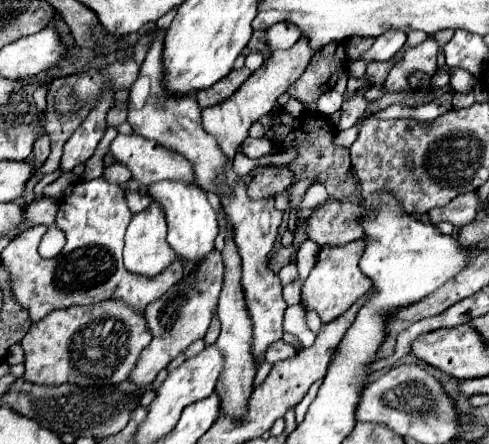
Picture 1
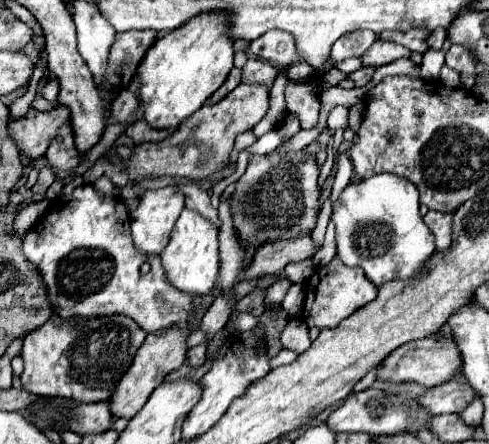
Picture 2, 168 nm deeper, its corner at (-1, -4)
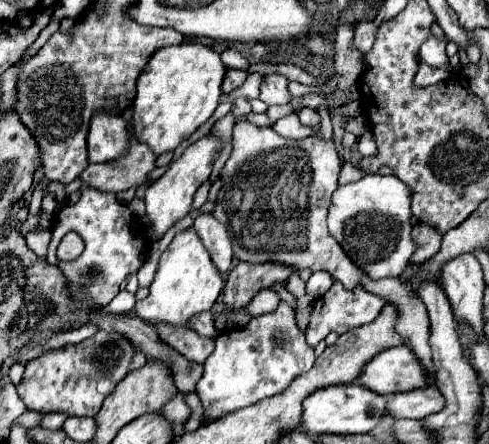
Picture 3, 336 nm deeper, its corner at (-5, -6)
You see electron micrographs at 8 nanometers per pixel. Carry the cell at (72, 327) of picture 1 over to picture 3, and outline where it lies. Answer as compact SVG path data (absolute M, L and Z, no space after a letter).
M99 330L81 344L47 352L29 362L21 382L17 384L17 394L25 402L27 410L35 410L39 414L63 412L67 416L95 416L105 396L109 396L127 376L133 356L135 348L125 336Z

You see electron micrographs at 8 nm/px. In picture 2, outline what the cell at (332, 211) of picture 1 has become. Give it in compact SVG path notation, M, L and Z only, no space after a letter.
M301 234L291 240L267 242L255 252L251 266L245 270L245 278L277 274L289 262L313 258L319 250L321 250L321 246L315 246L311 234Z

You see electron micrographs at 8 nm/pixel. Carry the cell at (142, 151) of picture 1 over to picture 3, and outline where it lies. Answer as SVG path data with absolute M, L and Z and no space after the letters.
M201 214L195 220L193 228L197 230L203 246L209 250L217 272L227 274L233 260L233 250L231 250L231 240L227 236L227 228L221 222L217 222L211 214Z

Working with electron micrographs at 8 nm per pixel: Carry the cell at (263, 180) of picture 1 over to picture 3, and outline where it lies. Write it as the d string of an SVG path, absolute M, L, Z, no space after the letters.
M239 120L233 128L231 144L233 152L219 172L223 186L211 214L227 224L235 258L251 264L277 262L293 270L325 270L347 290L355 290L361 284L385 302L393 302L393 306L399 308L397 332L417 356L427 374L427 384L435 386L435 364L429 350L429 316L421 298L417 298L409 282L403 282L401 278L373 280L363 274L327 232L327 210L343 166L333 140L313 136L289 140L279 136L273 128L259 128Z

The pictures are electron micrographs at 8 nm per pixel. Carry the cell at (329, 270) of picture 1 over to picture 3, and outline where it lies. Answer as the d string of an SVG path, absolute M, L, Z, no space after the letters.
M335 282L327 292L325 296L321 296L319 300L315 300L313 304L313 314L311 314L311 322L309 322L309 328L307 328L307 344L309 346L317 346L329 332L337 332L337 334L345 334L347 330L353 330L353 328L359 328L363 324L369 324L373 322L381 308L385 306L385 302L371 294L371 292L365 292L361 286L357 286L355 290L345 290L341 286L341 282Z

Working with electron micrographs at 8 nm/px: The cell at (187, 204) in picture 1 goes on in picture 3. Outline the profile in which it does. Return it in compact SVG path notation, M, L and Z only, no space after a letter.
M193 228L179 232L167 246L159 260L155 280L149 286L149 296L135 304L135 314L151 324L171 324L177 328L191 328L191 318L211 310L223 290L223 278L211 262L209 252Z

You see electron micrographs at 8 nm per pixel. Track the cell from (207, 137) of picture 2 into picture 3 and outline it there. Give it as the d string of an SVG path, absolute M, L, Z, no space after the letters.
M133 140L127 156L119 158L117 162L89 164L81 172L81 180L87 188L117 194L133 186L145 184L147 174L153 168L155 168L155 154L149 150L149 146Z

